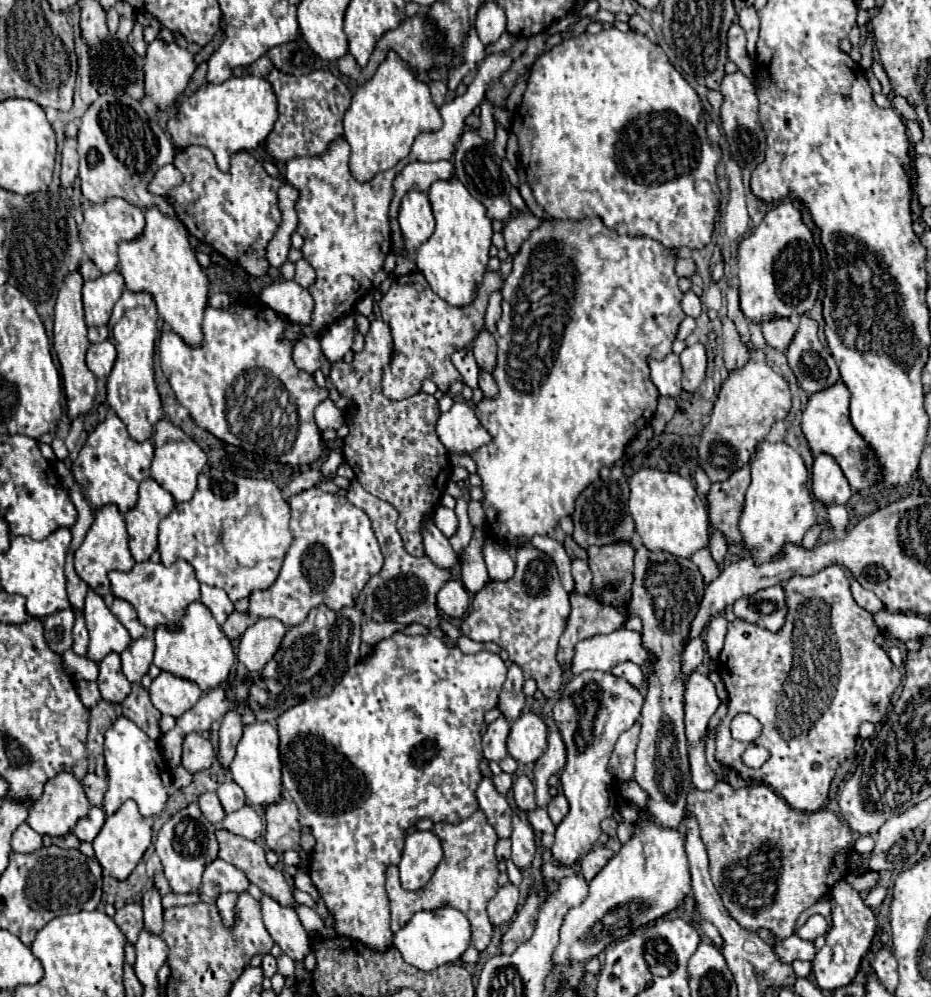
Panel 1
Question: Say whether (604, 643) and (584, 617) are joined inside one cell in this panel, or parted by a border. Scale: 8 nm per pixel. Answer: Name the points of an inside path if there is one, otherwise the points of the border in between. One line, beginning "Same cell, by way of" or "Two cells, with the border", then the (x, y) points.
Two cells, with the border (568, 670), (571, 666), (576, 644), (579, 644), (582, 640), (592, 638), (596, 634), (610, 633), (624, 626)

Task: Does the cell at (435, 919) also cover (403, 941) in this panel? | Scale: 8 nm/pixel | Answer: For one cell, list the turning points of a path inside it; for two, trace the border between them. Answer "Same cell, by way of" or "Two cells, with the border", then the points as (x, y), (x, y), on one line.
Same cell, by way of (415, 932)

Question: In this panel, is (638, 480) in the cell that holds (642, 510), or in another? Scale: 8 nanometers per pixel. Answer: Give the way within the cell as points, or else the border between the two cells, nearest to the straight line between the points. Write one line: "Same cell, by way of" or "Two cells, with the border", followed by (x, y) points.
Same cell, by way of (648, 504), (640, 493)

